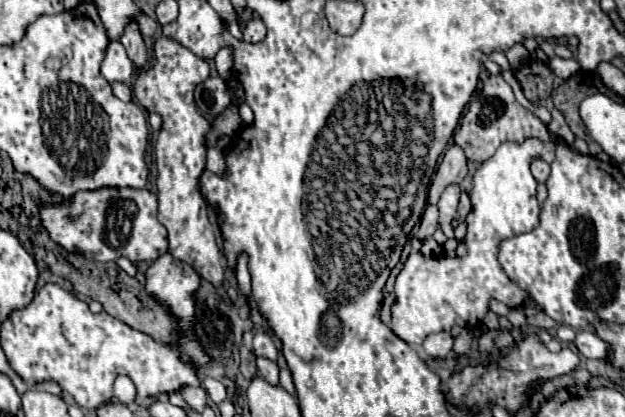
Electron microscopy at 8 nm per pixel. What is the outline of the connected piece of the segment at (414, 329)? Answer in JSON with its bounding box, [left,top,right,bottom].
[391,139,555,345]

